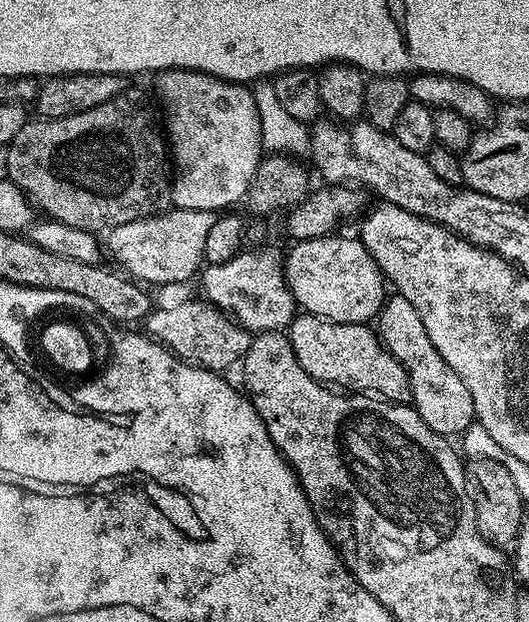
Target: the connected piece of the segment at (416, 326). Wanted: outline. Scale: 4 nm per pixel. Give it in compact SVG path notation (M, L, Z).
M392 294L380 307L380 314L374 321L375 331L390 354L402 362L406 374L410 378L410 390L413 408L430 426L430 430L439 436L459 437L476 420L474 398L470 398L470 390L466 390L466 382L450 370L446 358L434 350L434 342L430 342L430 334L426 334L426 326L422 326L422 318L418 318L418 310L406 302L399 294Z

